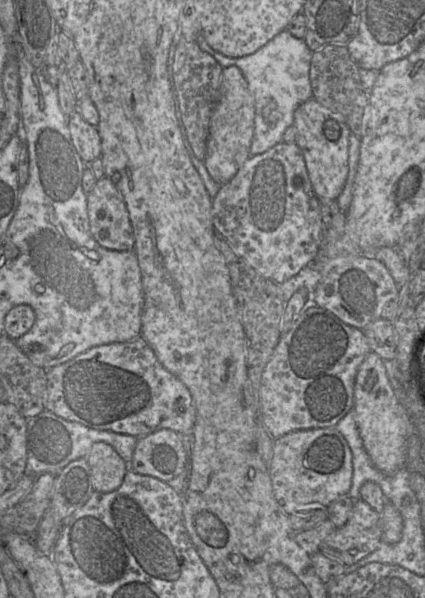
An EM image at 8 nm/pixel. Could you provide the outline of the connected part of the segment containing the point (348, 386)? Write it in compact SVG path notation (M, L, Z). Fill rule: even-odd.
M319 306L302 310L291 328L281 334L261 376L261 420L272 436L279 438L296 430L333 428L353 408L354 383L359 366L371 352L363 330L342 322Z

